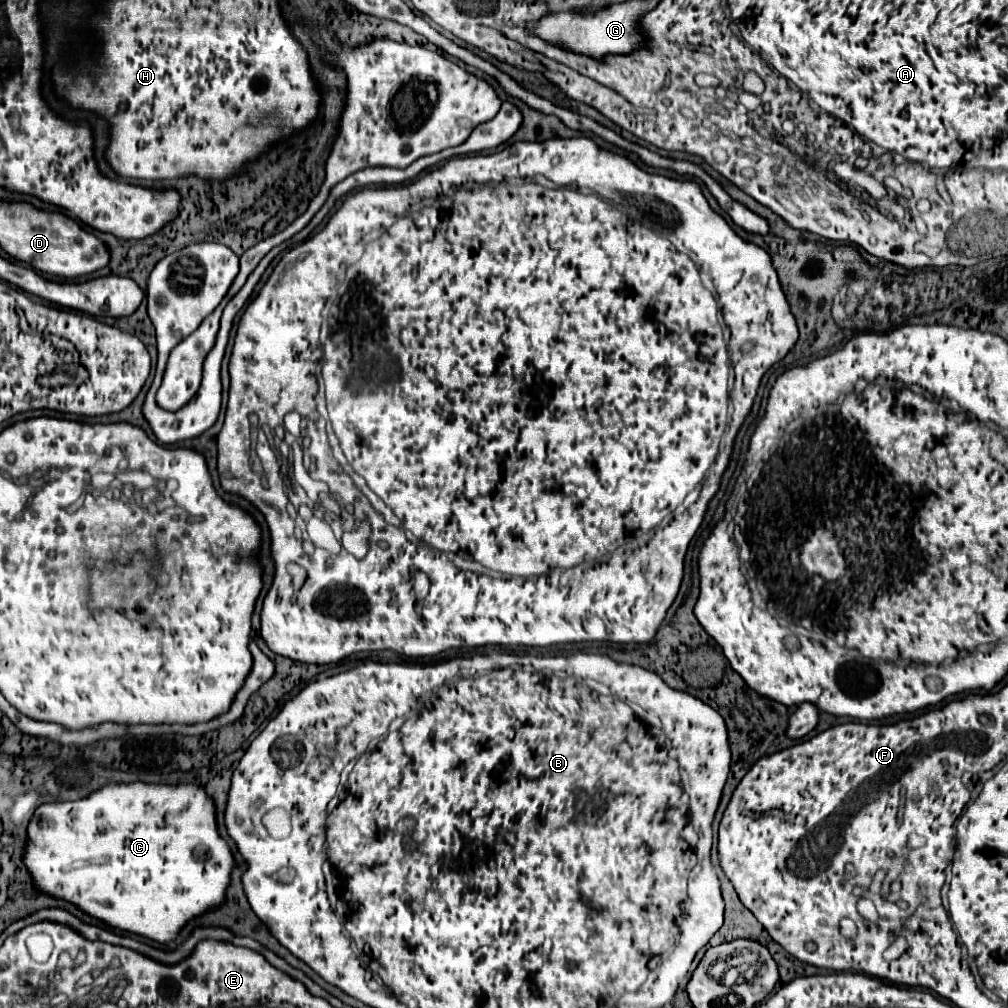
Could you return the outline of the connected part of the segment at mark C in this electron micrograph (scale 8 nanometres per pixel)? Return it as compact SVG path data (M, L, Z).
M134 782L134 784L108 784L96 792L92 792L84 800L76 802L62 802L62 804L44 804L36 810L36 816L32 818L32 824L28 826L28 848L24 854L24 864L32 872L36 888L42 892L48 892L56 898L64 898L72 904L76 904L80 910L88 912L94 918L104 920L112 928L128 930L146 938L152 938L156 942L170 942L176 938L180 928L194 916L218 906L224 900L226 888L230 884L230 872L234 866L232 852L228 844L218 836L216 830L216 810L214 802L206 796L206 792L198 786L192 784L180 784L180 786L162 786L162 784L144 784L144 782Z

